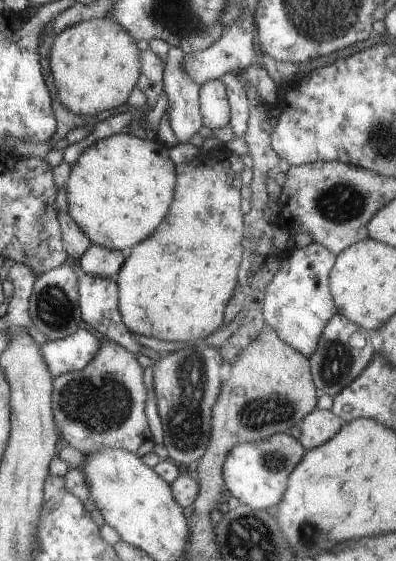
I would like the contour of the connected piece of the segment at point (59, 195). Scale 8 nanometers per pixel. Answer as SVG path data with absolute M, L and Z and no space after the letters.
M65 185L57 189L55 197L62 247L68 255L68 259L79 259L91 243L68 215Z

